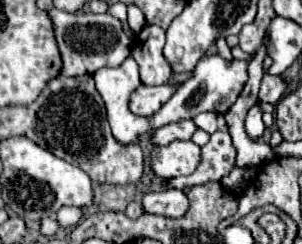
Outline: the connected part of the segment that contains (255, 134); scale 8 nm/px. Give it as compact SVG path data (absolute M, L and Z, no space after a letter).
M256 104L248 110L246 116L246 134L250 140L258 140L264 134L264 122L262 122L262 108Z

